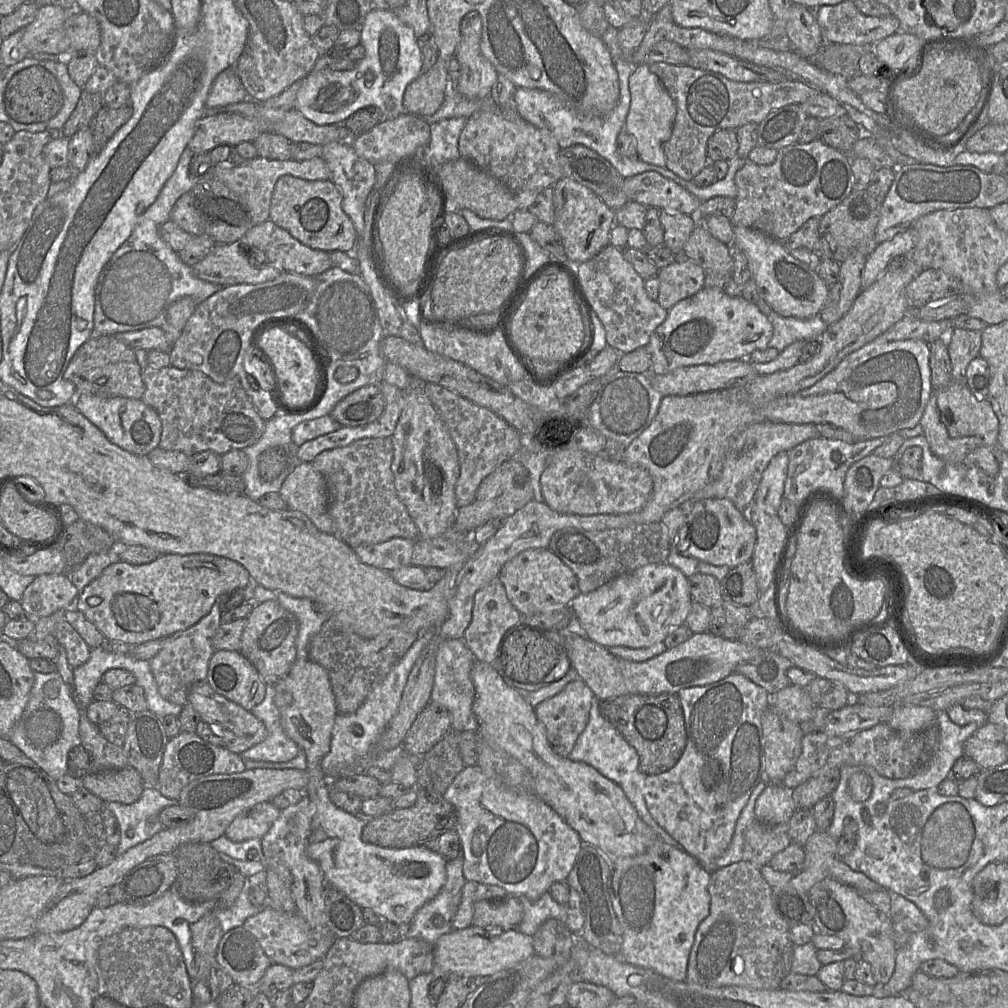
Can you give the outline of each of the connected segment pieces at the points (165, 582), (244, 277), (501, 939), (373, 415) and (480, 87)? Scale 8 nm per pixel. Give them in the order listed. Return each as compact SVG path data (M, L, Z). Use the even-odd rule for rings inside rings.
M205 553L163 554L148 564L137 565L119 561L109 565L81 591L77 609L97 627L106 641L139 645L146 641L166 638L195 625L210 612L218 597L233 596L236 589L245 588L249 582L250 574L241 564L222 556ZM91 596L100 598L100 604L90 606L87 600Z
M239 241L216 244L207 256L192 266L192 270L200 279L221 287L263 283L283 272L272 266L254 266Z
M470 926L462 930L453 930L442 935L434 945L434 964L435 972L442 976L461 976L461 977L489 977L501 970L507 969L535 955L532 936L525 935L517 929L508 931L497 931L497 929L481 928Z
M378 383L358 388L340 400L329 416L345 427L367 425L380 417L385 399Z
M471 11L461 21L461 41L455 52L461 74L454 81L454 87L468 99L488 97L498 77L494 66L481 53L481 36L481 16Z

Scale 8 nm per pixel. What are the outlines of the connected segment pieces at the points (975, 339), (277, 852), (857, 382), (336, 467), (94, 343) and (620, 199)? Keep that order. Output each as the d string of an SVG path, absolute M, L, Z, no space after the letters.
M952 328L946 335L946 345L951 360L953 380L965 382L969 363L979 356L982 331Z
M307 794L297 804L281 810L269 831L262 837L265 866L272 869L290 887L296 911L318 933L334 935L328 927L324 904L326 881L319 864L307 856L306 848L311 833L316 805Z
M881 334L847 355L835 369L813 386L767 403L763 407L763 415L770 422L829 423L850 432L857 440L888 437L900 430L914 428L920 423L933 391L929 357L929 344L923 340L888 341Z
M391 437L363 438L345 447L319 453L311 464L322 474L328 493L328 511L334 535L351 548L392 538L416 541L419 531L400 501L393 482Z
M93 335L83 343L74 353L63 376L75 385L78 394L142 399L145 391L134 349L113 335Z
M581 144L560 148L559 163L563 176L590 189L612 210L629 201L623 191L624 178L594 150Z

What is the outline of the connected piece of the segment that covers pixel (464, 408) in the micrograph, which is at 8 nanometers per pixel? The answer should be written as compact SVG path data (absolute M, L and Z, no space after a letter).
M426 382L424 392L445 423L457 449L460 472L455 485L455 496L458 509L475 499L476 492L486 476L518 453L521 448L521 435L489 409L440 385Z

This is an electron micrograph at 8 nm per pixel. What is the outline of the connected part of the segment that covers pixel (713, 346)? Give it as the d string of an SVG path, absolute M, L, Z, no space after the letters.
M703 287L694 295L680 300L670 310L666 320L658 326L645 346L652 358L649 372L665 374L680 367L715 364L721 361L749 359L755 350L765 350L773 335L773 326L754 303L738 296L729 296L720 289Z

